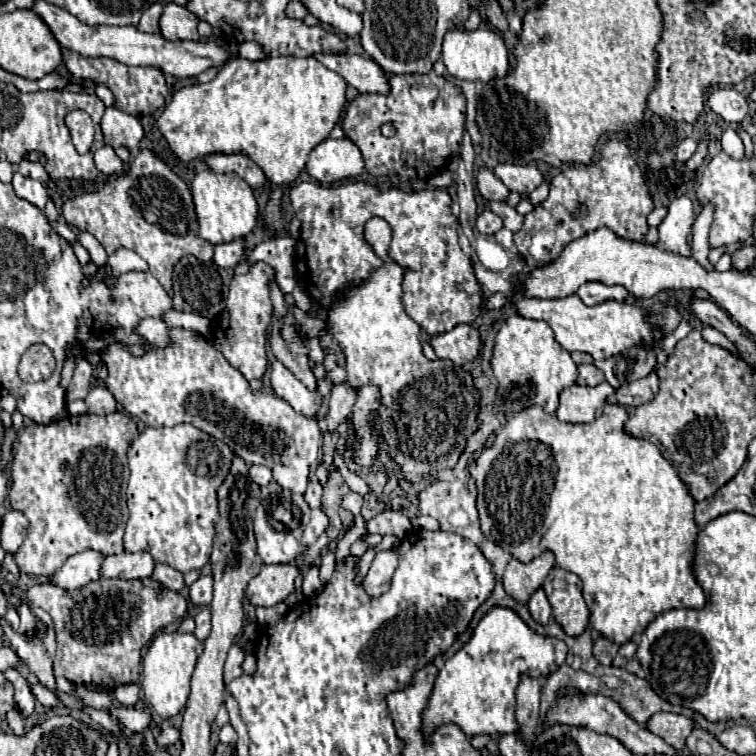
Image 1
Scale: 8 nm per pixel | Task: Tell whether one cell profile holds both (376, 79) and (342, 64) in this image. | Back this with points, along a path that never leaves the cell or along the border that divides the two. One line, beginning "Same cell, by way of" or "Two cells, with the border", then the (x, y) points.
Same cell, by way of (374, 73)

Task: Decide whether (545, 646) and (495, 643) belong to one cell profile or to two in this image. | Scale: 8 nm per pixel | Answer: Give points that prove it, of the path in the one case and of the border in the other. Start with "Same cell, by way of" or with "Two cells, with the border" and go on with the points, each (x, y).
Same cell, by way of (520, 643)

